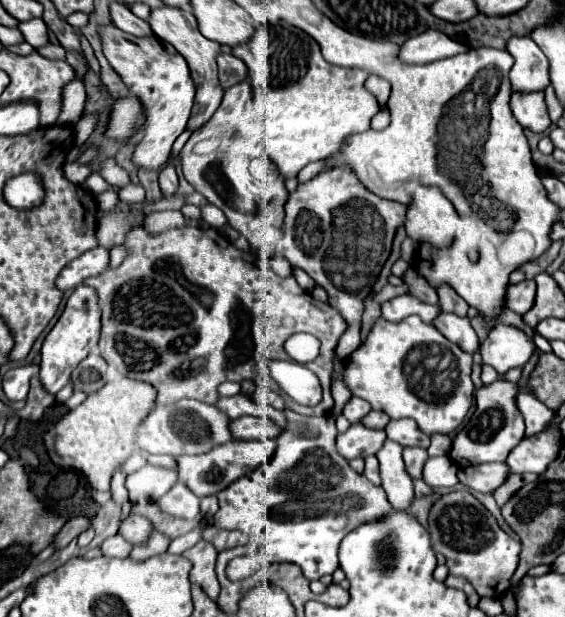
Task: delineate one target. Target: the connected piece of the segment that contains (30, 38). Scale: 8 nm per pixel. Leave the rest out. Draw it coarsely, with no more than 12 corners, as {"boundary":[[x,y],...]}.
{"boundary":[[42,18],[18,24],[24,40],[34,48],[48,42]]}

